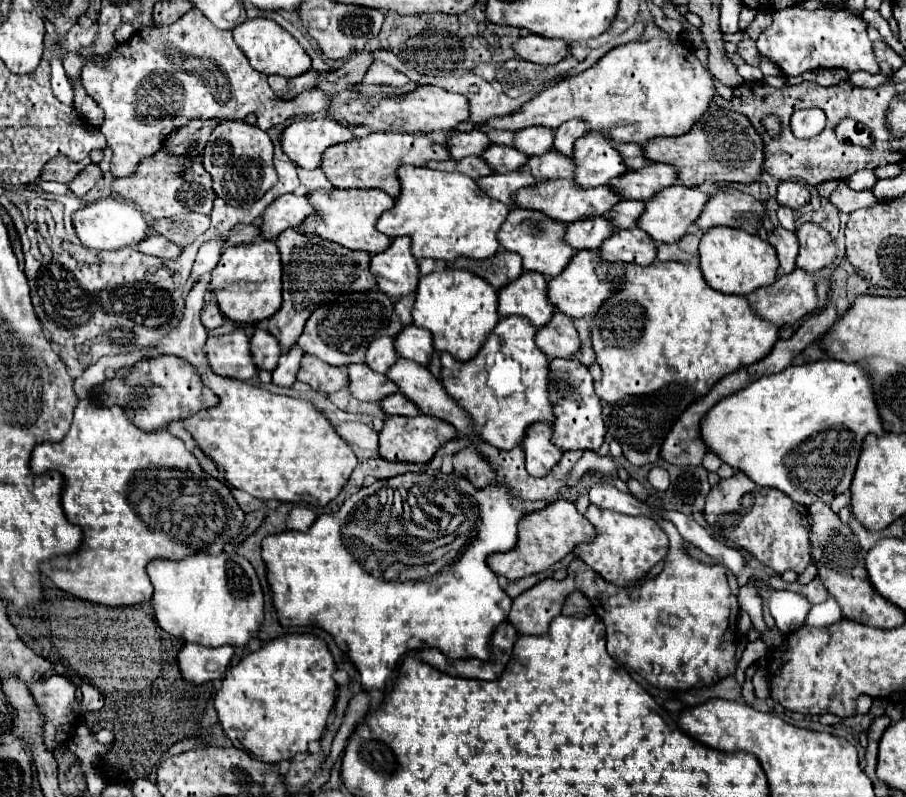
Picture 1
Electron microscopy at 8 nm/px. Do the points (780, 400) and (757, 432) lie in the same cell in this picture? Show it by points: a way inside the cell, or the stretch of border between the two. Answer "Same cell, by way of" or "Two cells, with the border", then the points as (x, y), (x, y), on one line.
Same cell, by way of (769, 414)

